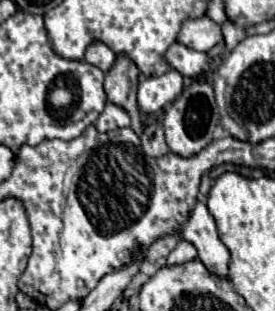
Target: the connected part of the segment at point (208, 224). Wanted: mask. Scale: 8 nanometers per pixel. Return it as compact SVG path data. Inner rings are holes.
M196 201L186 223L182 225L180 235L182 235L182 239L194 243L194 247L198 249L198 259L206 265L208 271L212 271L220 277L228 277L230 253L228 253L226 245L218 239L216 223L214 223L214 217L210 215L210 211L206 209L206 203Z

